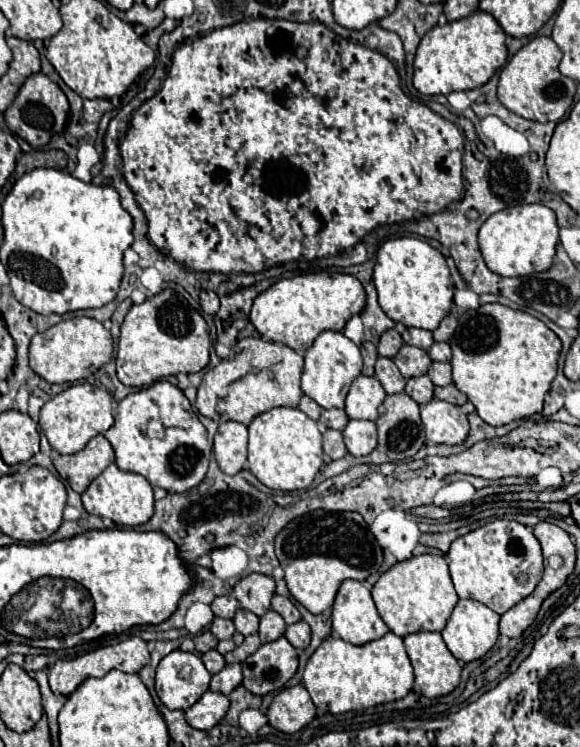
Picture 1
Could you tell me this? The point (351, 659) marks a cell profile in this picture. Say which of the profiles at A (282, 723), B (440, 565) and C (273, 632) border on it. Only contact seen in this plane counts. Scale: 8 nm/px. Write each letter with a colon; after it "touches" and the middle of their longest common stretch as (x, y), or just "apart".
A: touches (310, 698)
B: touches (396, 634)
C: apart

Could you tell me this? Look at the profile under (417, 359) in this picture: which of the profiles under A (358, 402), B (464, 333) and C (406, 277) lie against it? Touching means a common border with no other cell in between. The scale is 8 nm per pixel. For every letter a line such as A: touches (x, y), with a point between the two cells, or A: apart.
A: apart
B: apart
C: apart

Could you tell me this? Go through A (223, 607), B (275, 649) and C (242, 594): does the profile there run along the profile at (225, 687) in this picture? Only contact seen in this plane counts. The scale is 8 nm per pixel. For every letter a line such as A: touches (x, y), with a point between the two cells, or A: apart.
A: apart
B: touches (241, 673)
C: apart

